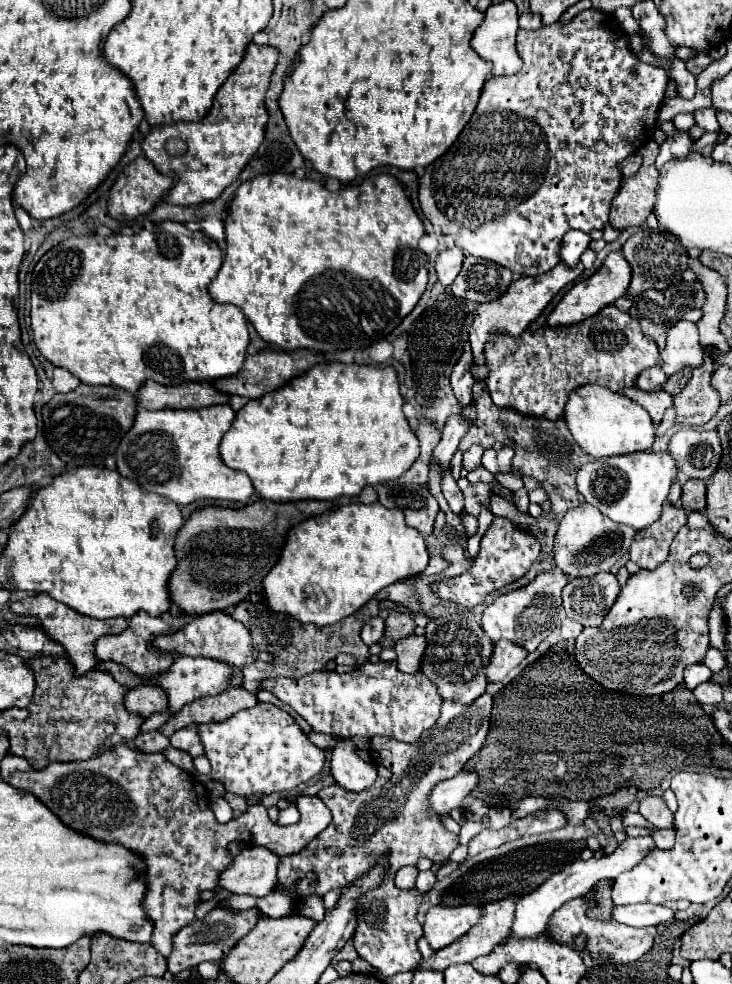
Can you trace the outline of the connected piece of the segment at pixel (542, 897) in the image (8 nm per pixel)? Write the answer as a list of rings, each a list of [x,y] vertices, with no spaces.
[[[628,837],[626,841],[622,841],[622,843],[616,847],[614,853],[604,855],[604,857],[600,857],[600,859],[596,859],[596,857],[592,857],[592,859],[588,859],[588,861],[582,861],[582,859],[580,859],[580,861],[568,865],[568,869],[562,869],[560,873],[552,875],[544,885],[540,885],[540,889],[532,891],[530,895],[526,895],[526,897],[522,897],[522,899],[518,901],[518,905],[516,905],[516,919],[514,919],[514,925],[512,925],[512,937],[518,937],[518,939],[522,939],[522,937],[534,937],[534,935],[546,931],[546,921],[548,921],[548,917],[550,917],[560,905],[564,905],[566,901],[570,901],[570,899],[574,899],[574,897],[586,895],[586,893],[588,893],[598,881],[602,881],[602,879],[616,879],[620,873],[630,871],[630,869],[632,869],[638,861],[642,861],[644,855],[646,855],[650,849],[654,849],[654,847],[656,847],[656,845],[654,845],[654,841],[652,841],[650,837],[636,837],[636,839]]]

